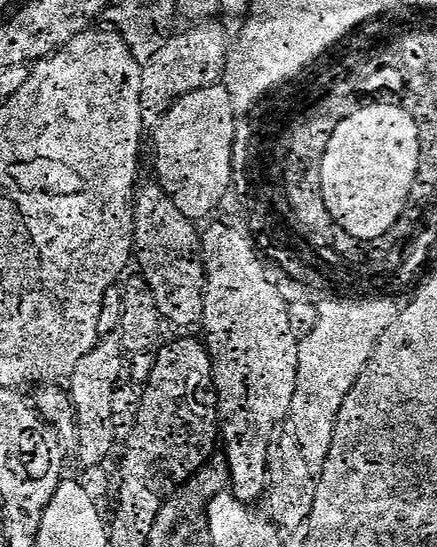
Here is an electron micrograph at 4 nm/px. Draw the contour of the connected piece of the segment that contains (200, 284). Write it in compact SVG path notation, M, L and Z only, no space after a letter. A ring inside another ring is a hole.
M152 182L152 184L147 184L143 187L143 185L136 191L135 197L135 206L134 206L134 242L135 247L133 249L135 255L136 265L139 264L141 270L141 276L144 278L146 283L153 290L155 304L157 304L158 312L161 318L169 325L169 323L173 326L177 326L179 328L187 328L183 330L189 330L191 326L200 325L203 321L204 316L204 290L206 288L206 268L203 264L202 258L202 237L199 229L197 230L198 225L186 218L183 213L175 206L173 200L171 200L169 194L165 192L164 188L159 185L157 182Z

